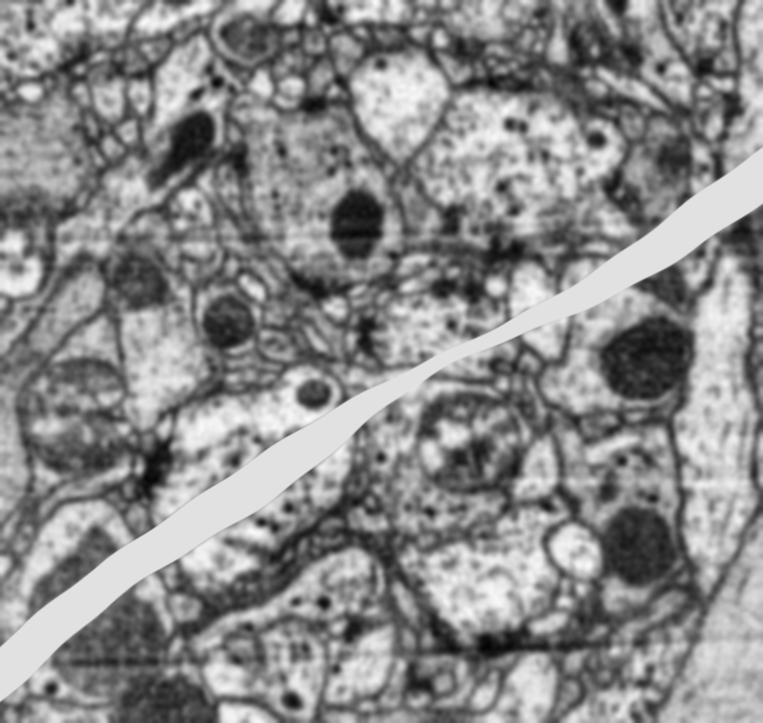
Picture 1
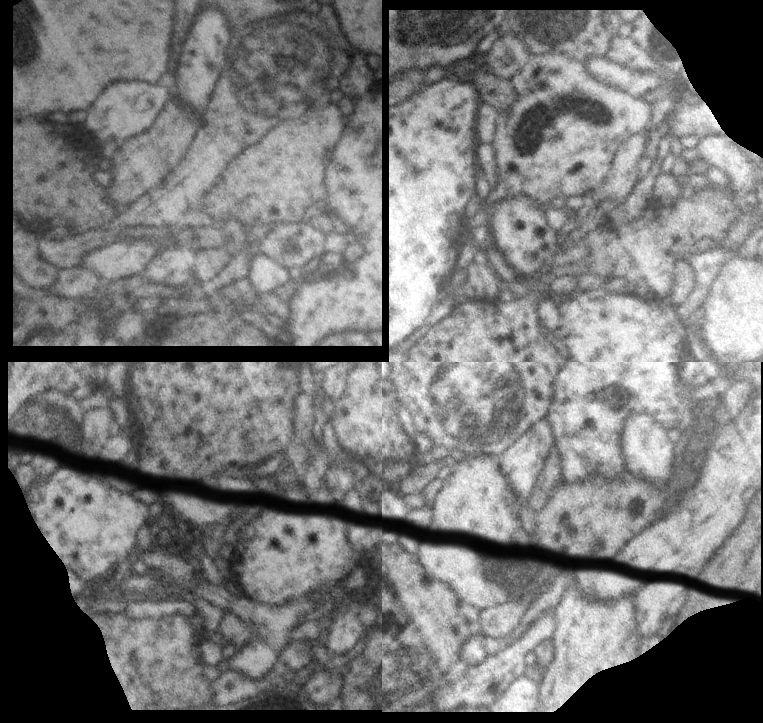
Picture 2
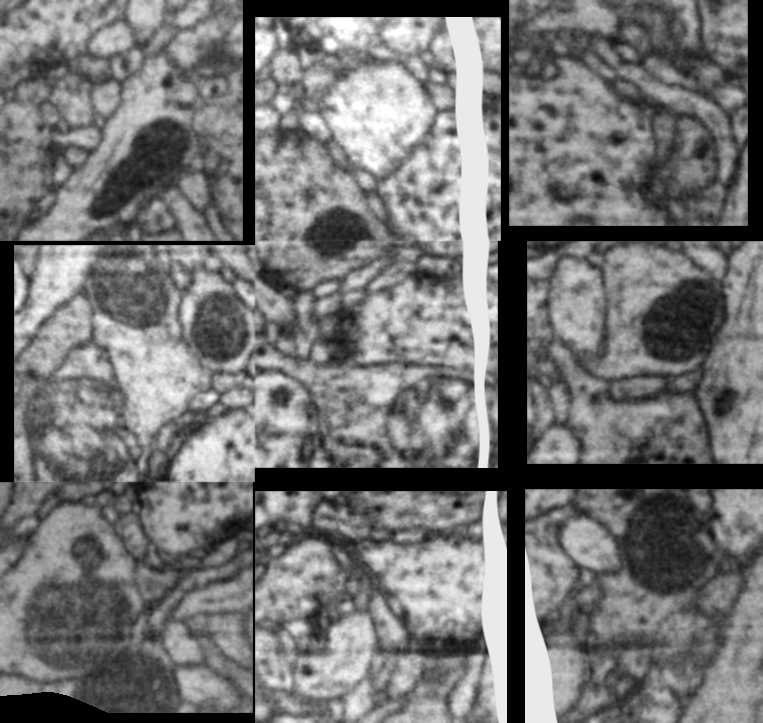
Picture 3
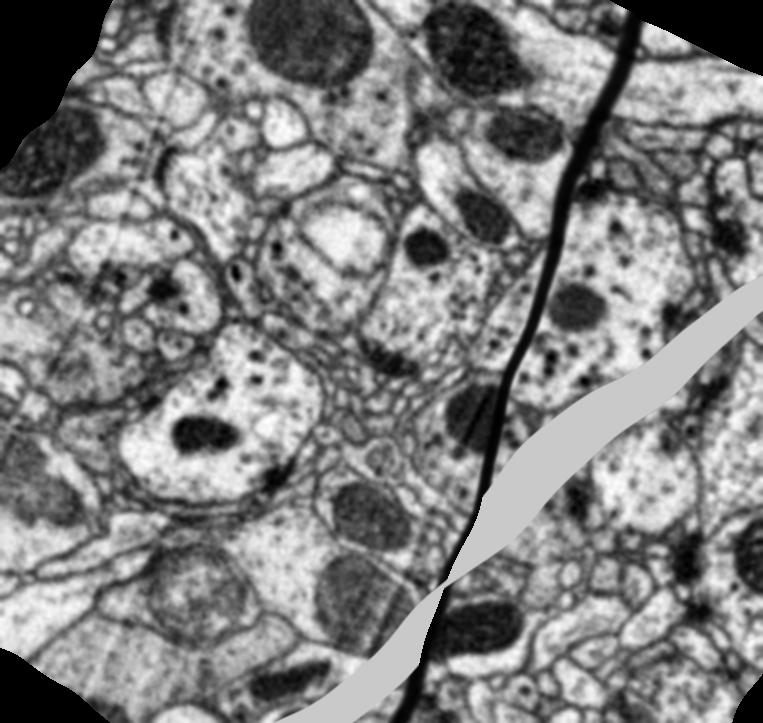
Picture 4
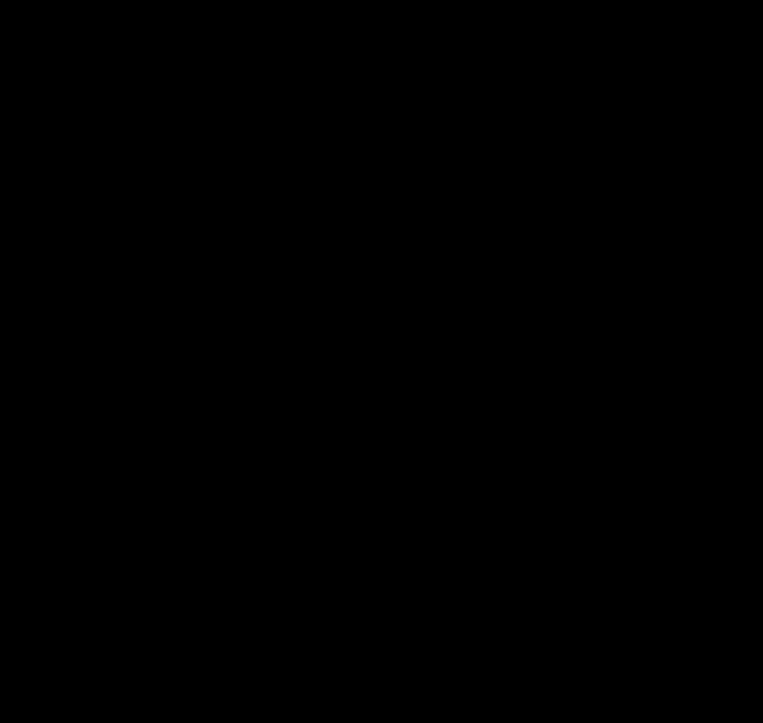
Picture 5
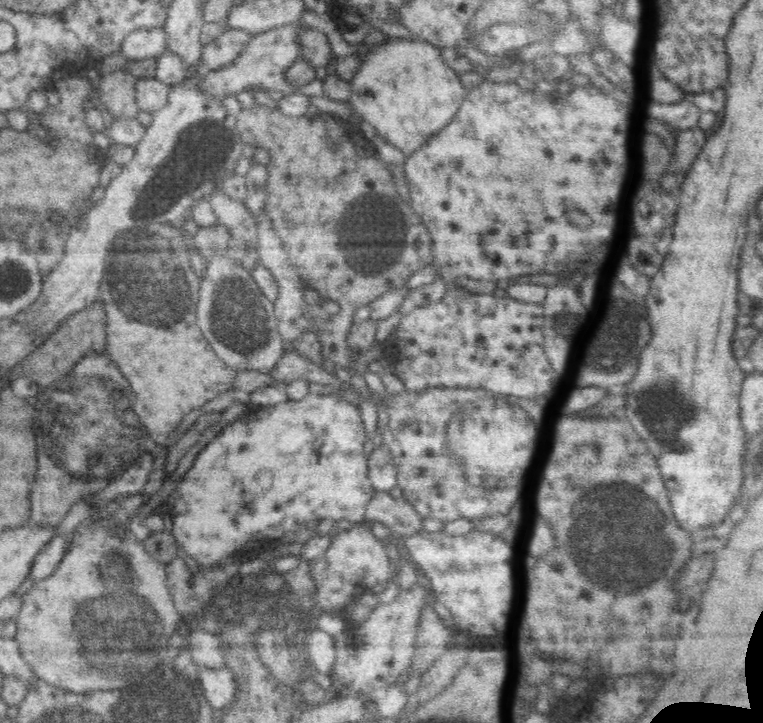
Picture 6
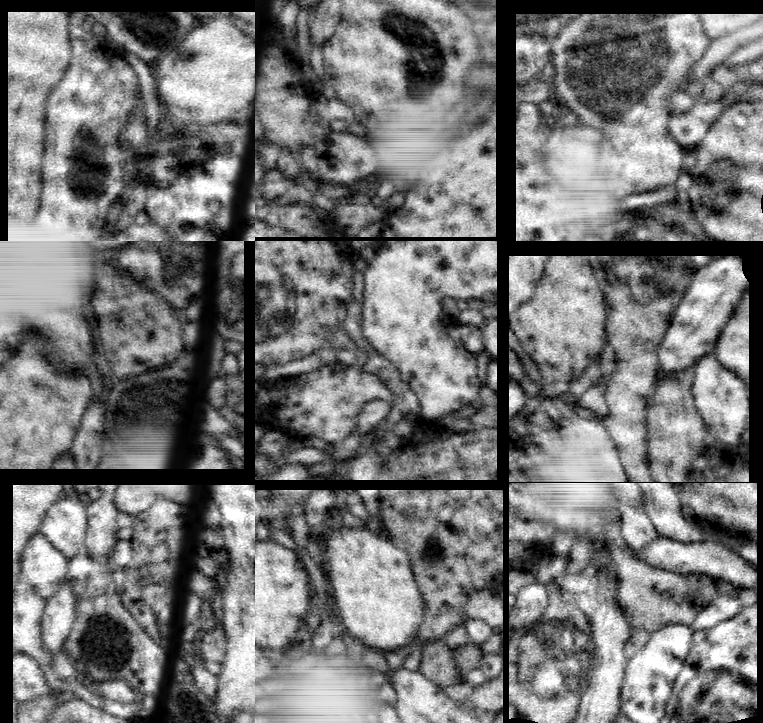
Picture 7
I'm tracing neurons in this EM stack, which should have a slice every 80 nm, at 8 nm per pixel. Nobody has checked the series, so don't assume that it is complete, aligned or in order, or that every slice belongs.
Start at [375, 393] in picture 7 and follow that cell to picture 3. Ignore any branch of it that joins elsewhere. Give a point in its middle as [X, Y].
[443, 321]

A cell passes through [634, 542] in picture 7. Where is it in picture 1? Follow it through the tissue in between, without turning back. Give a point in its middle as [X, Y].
[140, 93]

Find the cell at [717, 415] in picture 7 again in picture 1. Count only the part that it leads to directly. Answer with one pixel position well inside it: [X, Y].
[13, 266]

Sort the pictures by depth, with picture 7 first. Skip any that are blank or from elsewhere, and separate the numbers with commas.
7, 2, 1, 3, 6, 4

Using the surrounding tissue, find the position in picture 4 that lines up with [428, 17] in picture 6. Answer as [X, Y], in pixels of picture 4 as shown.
[720, 487]

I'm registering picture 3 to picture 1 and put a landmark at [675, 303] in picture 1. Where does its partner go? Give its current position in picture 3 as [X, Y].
[715, 266]

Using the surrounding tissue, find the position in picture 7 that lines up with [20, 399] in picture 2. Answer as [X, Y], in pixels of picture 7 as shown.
[599, 645]

